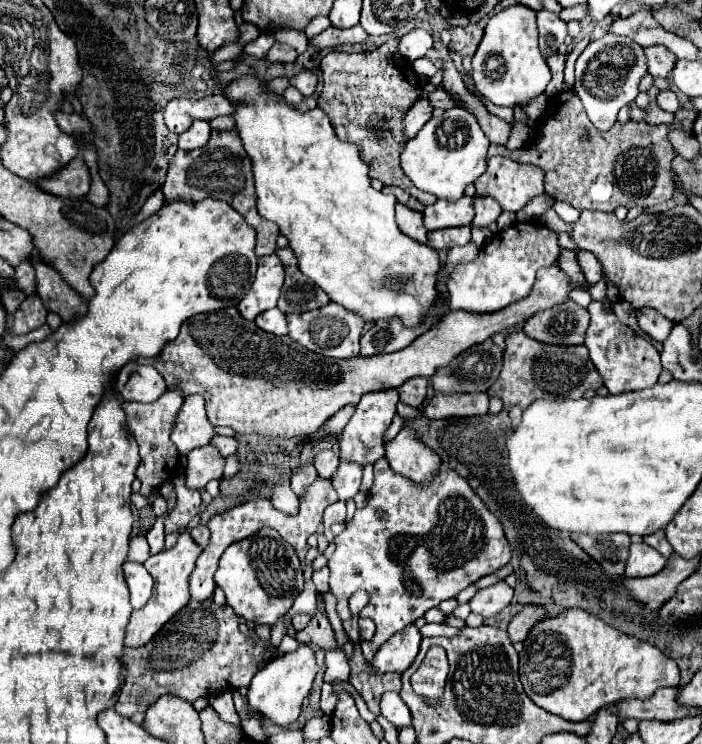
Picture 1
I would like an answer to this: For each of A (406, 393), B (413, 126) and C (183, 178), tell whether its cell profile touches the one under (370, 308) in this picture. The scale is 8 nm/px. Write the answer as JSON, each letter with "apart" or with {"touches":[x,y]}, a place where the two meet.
{"A":"apart","B":"apart","C":{"touches":[253,183]}}

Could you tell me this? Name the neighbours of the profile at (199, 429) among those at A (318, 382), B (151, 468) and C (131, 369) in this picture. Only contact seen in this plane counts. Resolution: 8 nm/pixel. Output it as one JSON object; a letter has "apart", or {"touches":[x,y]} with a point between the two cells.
{"A":{"touches":[204,406]},"B":{"touches":[172,428]},"C":"apart"}

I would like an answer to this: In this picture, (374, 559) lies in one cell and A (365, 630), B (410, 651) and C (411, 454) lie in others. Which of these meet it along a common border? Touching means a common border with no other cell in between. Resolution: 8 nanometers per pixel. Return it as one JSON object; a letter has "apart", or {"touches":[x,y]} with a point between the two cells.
{"A":{"touches":[375,628]},"B":{"touches":[390,638]},"C":{"touches":[408,478]}}

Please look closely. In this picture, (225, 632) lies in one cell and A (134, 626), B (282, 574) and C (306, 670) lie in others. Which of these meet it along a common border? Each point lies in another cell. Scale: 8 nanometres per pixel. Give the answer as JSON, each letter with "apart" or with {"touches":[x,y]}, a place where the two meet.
{"A":{"touches":[159,629]},"B":{"touches":[233,609]},"C":{"touches":[252,678]}}

